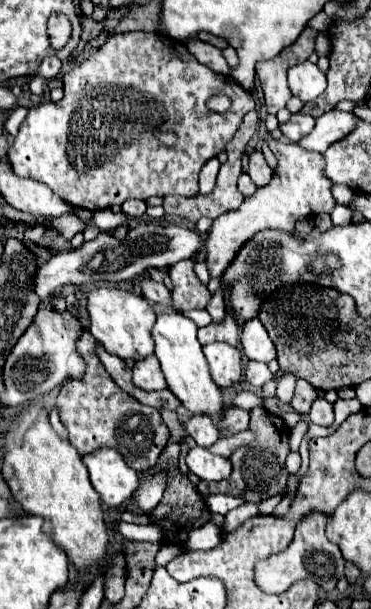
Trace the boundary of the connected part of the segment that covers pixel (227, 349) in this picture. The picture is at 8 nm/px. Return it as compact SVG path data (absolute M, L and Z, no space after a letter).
M214 342L204 348L204 356L210 364L210 376L220 388L228 388L240 382L242 376L242 352L238 346L226 342Z

